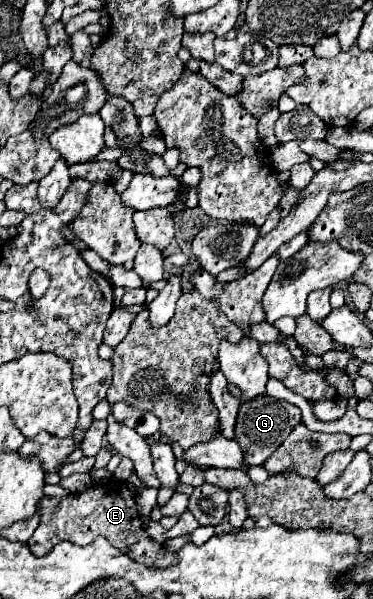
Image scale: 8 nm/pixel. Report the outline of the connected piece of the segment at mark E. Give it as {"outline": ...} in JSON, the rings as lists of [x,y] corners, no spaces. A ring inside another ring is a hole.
{"outline":[[[109,479],[107,483],[91,485],[83,493],[71,493],[63,499],[57,497],[43,497],[39,503],[41,521],[33,537],[27,541],[27,547],[35,557],[47,555],[55,543],[69,541],[75,545],[89,545],[95,541],[95,537],[103,535],[113,547],[124,551],[137,563],[151,563],[153,569],[167,569],[175,563],[175,553],[167,551],[161,543],[153,541],[145,529],[143,521],[137,513],[135,503],[135,491],[125,483],[117,479]]]}

